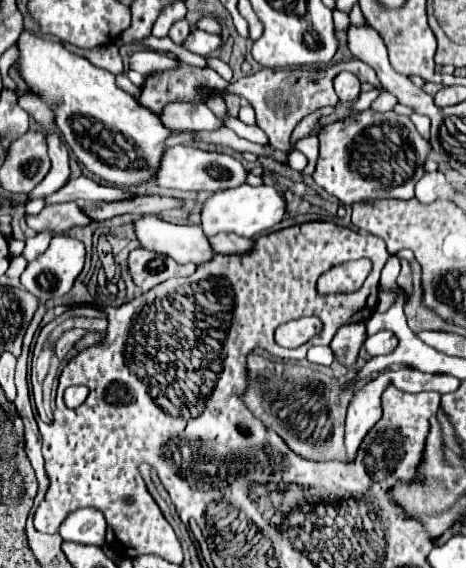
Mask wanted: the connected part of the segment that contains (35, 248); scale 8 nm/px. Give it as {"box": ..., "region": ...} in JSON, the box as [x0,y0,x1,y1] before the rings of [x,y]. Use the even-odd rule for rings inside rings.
{"box":[23,232,52,261],"region":[[[45,232],[28,238],[25,242],[25,251],[23,251],[23,255],[27,257],[27,261],[33,261],[35,257],[39,257],[49,247],[51,239],[52,235]]]}

